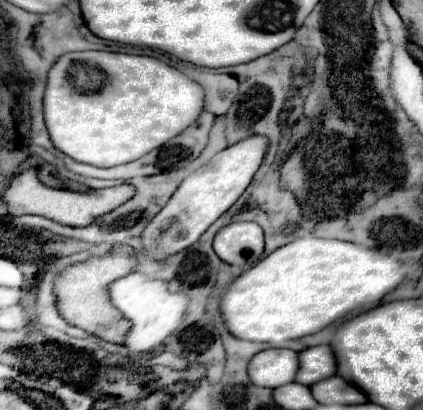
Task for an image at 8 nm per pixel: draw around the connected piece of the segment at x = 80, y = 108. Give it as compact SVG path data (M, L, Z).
M69 52L63 54L47 76L43 94L43 116L53 146L69 158L111 168L133 162L143 154L161 148L167 140L181 134L197 120L203 110L203 88L183 76L179 70L149 56L115 54L115 52Z

